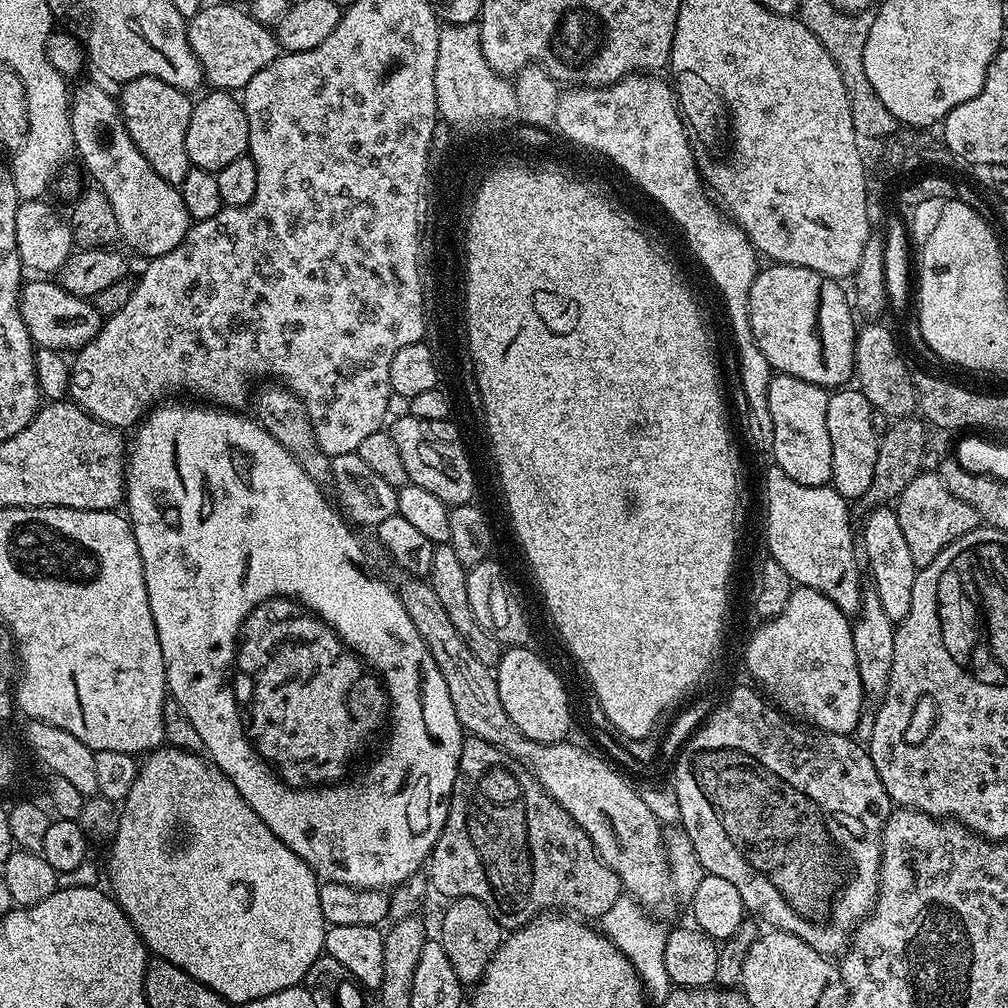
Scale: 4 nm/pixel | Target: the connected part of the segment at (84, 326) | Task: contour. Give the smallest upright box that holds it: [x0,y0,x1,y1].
[20,279,102,354]

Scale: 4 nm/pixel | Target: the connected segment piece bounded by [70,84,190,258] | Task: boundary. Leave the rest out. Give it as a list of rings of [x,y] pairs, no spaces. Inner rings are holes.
[[[80,84],[77,88],[75,85],[71,89],[70,95],[72,97],[72,133],[74,134],[75,155],[78,160],[80,156],[81,162],[84,163],[83,171],[85,173],[88,171],[96,179],[95,187],[104,192],[110,206],[114,209],[114,218],[118,218],[120,240],[128,243],[138,255],[144,256],[143,258],[170,254],[174,246],[184,241],[190,227],[186,202],[182,202],[179,187],[166,182],[166,178],[162,178],[158,170],[154,170],[154,166],[146,162],[138,146],[134,146],[124,125],[124,115],[120,113],[117,97],[113,93],[111,96],[106,89],[99,88],[96,84]]]

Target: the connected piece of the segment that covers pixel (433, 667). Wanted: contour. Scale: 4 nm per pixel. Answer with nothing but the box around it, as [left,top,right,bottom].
[126,402,466,890]

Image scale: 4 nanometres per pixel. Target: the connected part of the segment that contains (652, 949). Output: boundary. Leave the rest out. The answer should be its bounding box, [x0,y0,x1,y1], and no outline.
[598,894,674,1006]

